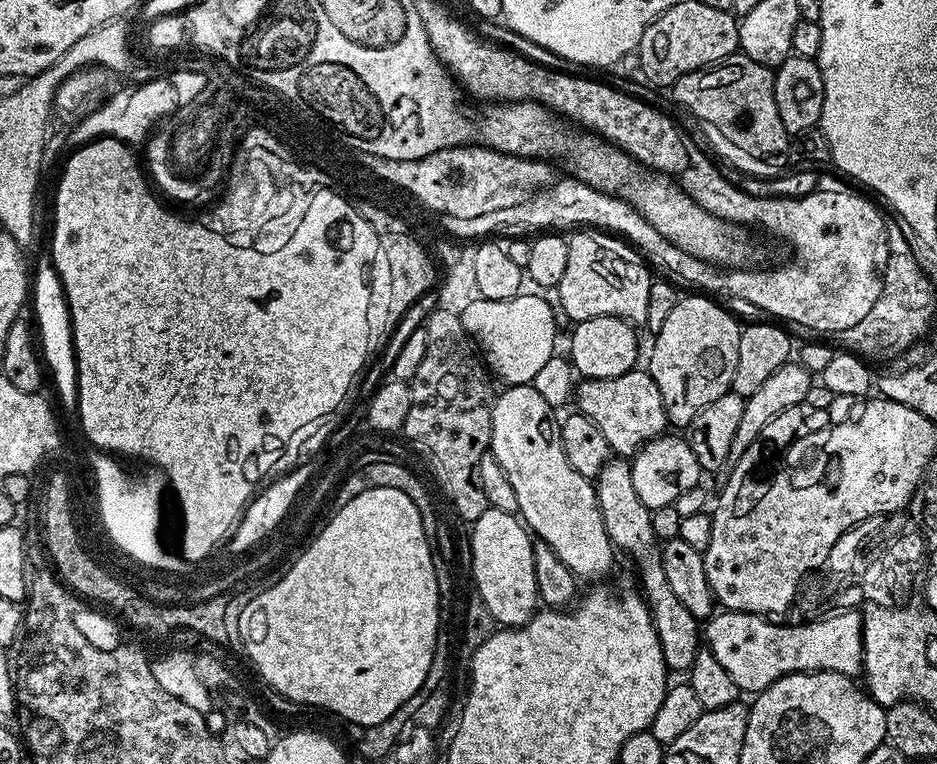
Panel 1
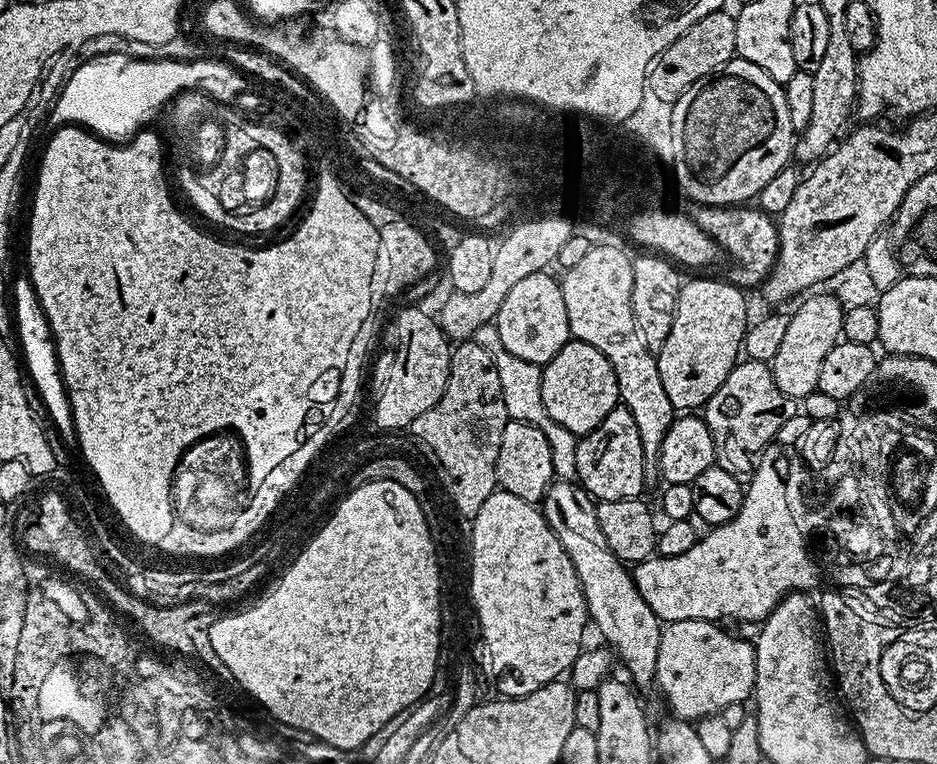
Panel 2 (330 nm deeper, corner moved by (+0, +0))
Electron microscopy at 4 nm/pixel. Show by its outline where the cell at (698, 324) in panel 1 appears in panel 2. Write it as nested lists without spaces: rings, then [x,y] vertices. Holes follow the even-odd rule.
[[[685,279],[682,286],[670,334],[666,334],[666,342],[658,349],[656,361],[673,409],[700,410],[741,359],[742,334],[748,330],[750,315],[740,308],[739,294],[732,292],[724,280],[717,284],[695,284]]]

